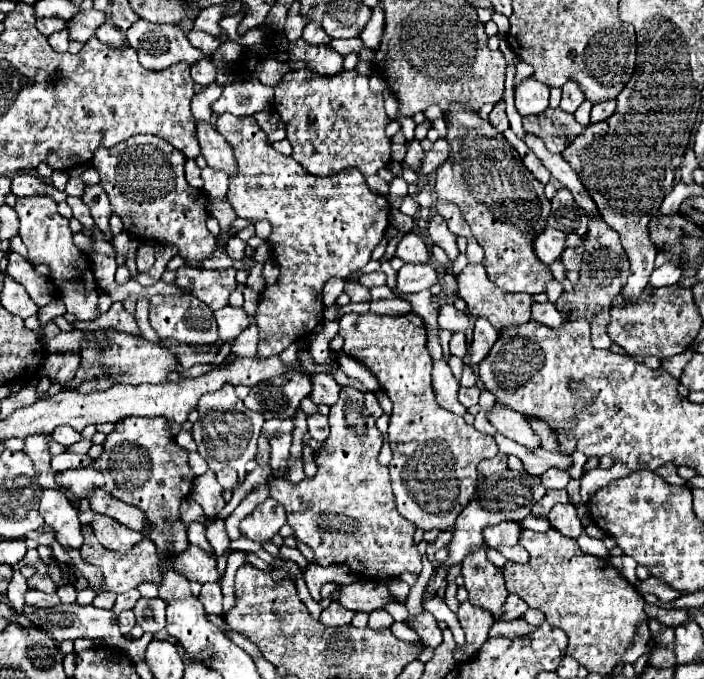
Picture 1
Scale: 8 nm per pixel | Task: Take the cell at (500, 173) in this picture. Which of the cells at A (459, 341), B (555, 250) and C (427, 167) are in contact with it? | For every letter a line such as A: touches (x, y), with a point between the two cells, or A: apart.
A: apart
B: touches (534, 250)
C: touches (448, 156)

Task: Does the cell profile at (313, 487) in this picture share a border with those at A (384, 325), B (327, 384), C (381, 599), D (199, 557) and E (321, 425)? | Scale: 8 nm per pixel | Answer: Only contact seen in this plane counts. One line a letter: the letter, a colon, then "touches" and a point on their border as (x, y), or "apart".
A: touches (395, 500)
B: touches (338, 397)
C: touches (373, 581)
D: apart
E: touches (329, 429)

